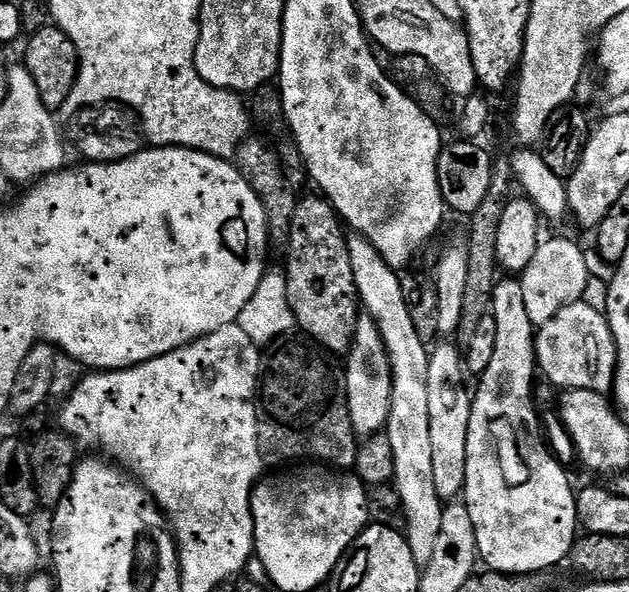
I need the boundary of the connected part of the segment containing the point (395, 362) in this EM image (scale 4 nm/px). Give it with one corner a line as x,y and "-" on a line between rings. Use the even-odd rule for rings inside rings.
349,236
348,250
361,306
379,327
392,364
394,395
386,432
390,447
394,447
394,484
402,499
403,532
410,543
410,551
417,565
425,567
430,563
434,546
438,543
438,531
442,528
445,506
434,487
434,454
430,448
430,399
426,399
430,349
422,343
422,339
418,339
418,331
414,331
414,322
410,320
410,311
406,311
401,274
389,267
386,259
382,259
382,255
374,251
374,247
365,237

